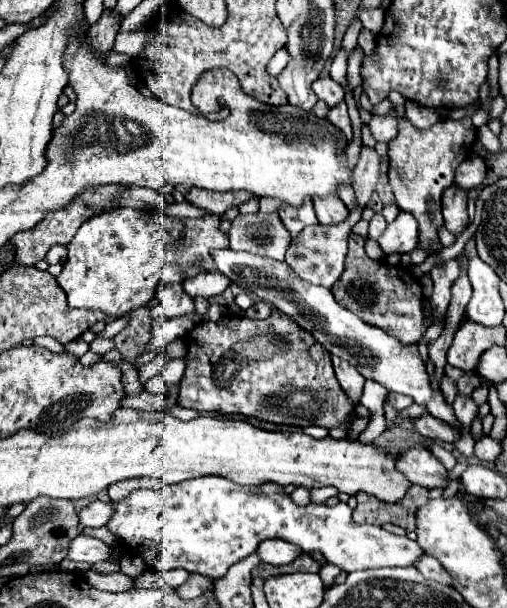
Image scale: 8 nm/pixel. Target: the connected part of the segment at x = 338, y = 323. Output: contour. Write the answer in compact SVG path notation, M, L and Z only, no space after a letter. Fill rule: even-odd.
M231 248L213 252L213 260L219 272L225 274L233 284L241 286L245 292L255 292L255 300L261 300L271 308L287 314L295 324L309 332L329 354L335 354L355 366L363 378L375 380L391 392L411 396L417 404L425 406L431 416L447 422L457 432L463 432L461 422L453 412L453 406L445 402L441 392L431 388L431 380L425 372L425 364L421 360L417 344L401 344L397 338L389 336L381 328L363 322L347 308L341 308L333 298L331 290L305 282L285 262L269 260L267 256L257 256L249 252L233 252Z

